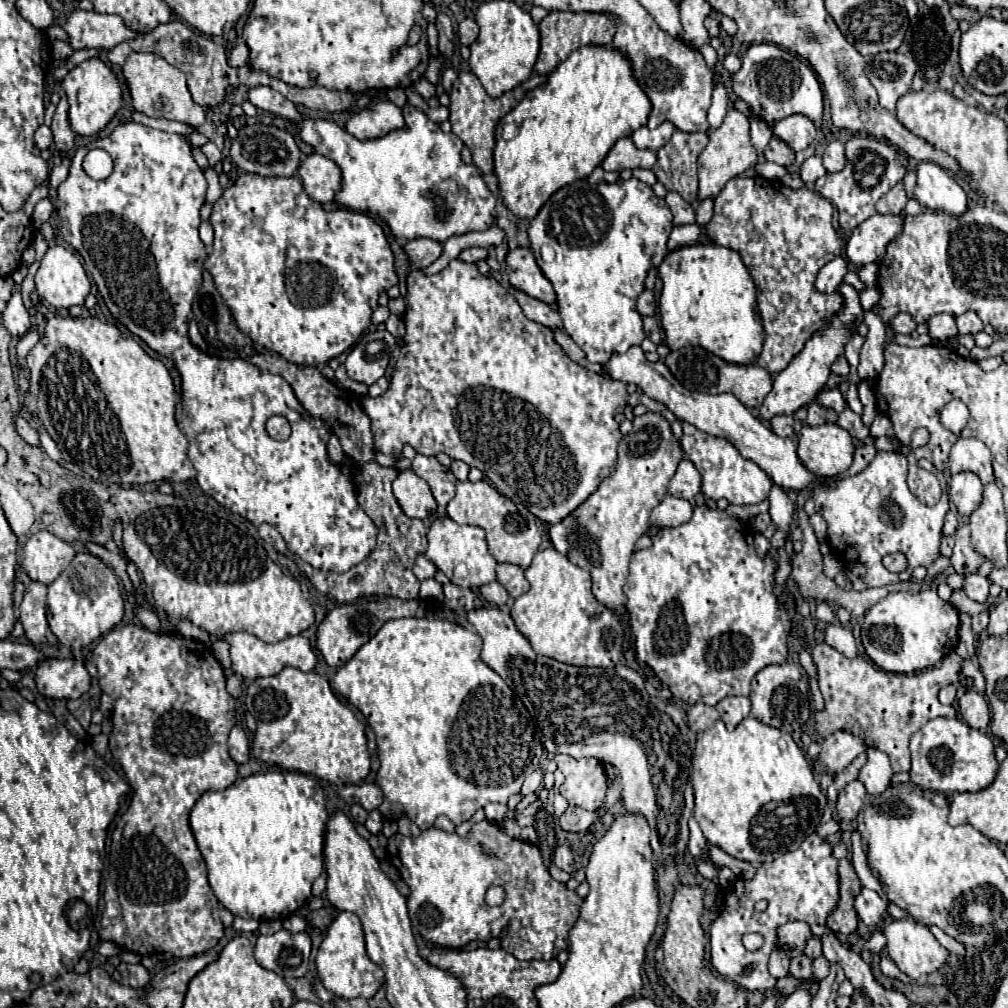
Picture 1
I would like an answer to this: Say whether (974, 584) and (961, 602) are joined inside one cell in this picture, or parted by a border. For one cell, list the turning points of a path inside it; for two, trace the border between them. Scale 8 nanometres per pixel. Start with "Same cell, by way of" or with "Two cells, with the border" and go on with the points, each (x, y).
Two cells, with the border (964, 591), (965, 595), (967, 595), (967, 597), (969, 597), (971, 601), (975, 601), (977, 603), (987, 602)

